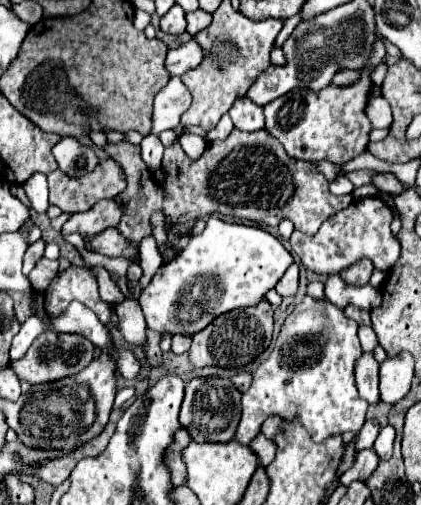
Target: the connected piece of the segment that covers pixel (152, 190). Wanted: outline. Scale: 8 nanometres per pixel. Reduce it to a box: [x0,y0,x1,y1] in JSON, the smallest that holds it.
[103,141,163,243]

